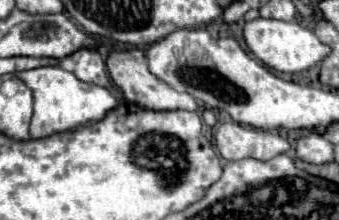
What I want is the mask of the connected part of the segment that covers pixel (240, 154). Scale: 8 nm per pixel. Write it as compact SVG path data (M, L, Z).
M230 122L216 130L216 148L226 160L272 160L278 154L286 154L290 150L290 142L278 132L256 130Z

